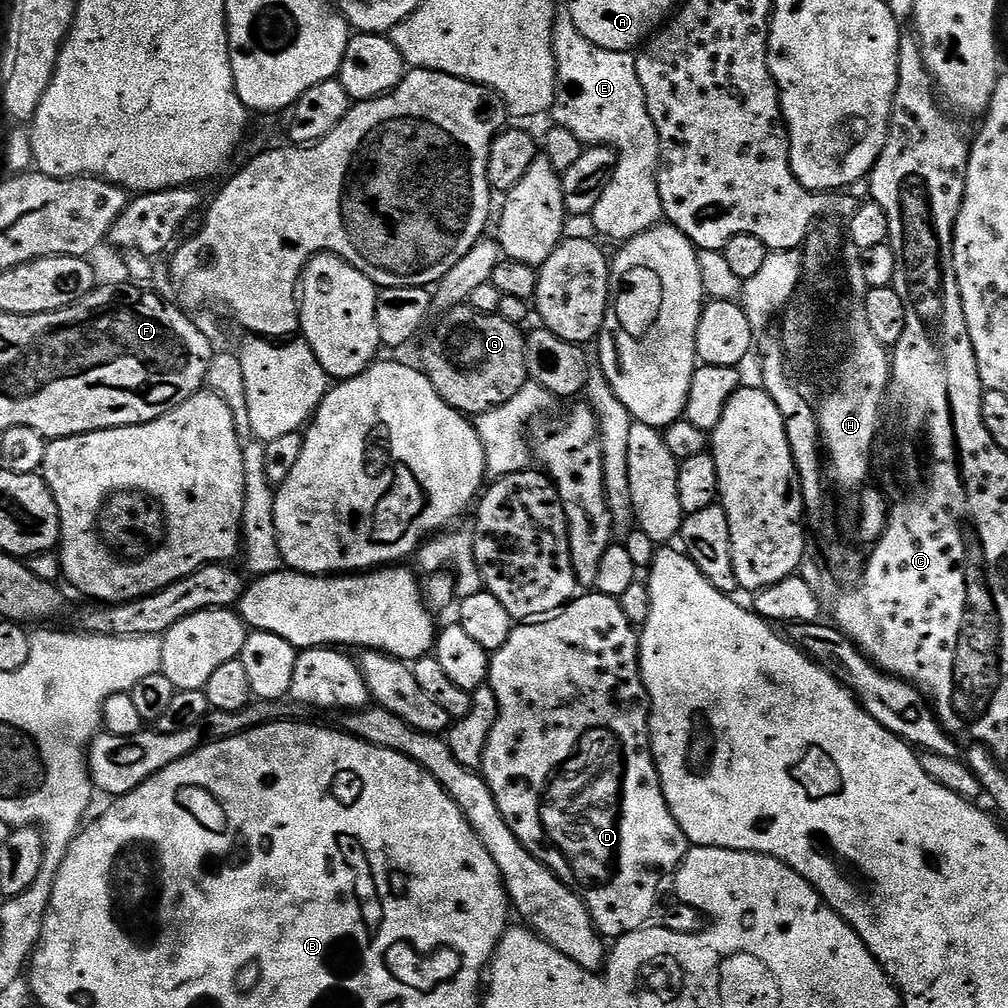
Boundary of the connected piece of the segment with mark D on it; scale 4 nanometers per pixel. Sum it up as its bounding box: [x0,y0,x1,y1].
[482,590,690,938]

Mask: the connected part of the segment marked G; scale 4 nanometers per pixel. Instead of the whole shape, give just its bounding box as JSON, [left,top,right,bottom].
[422,303,529,418]

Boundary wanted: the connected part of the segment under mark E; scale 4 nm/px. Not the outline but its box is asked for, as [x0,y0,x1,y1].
[551,12,664,242]

